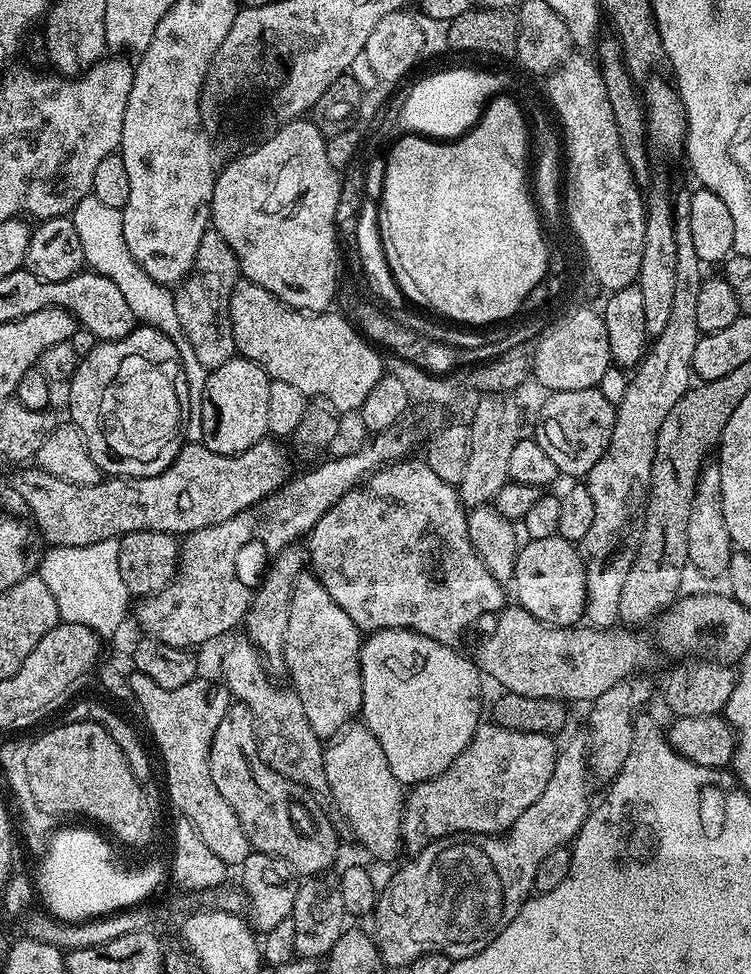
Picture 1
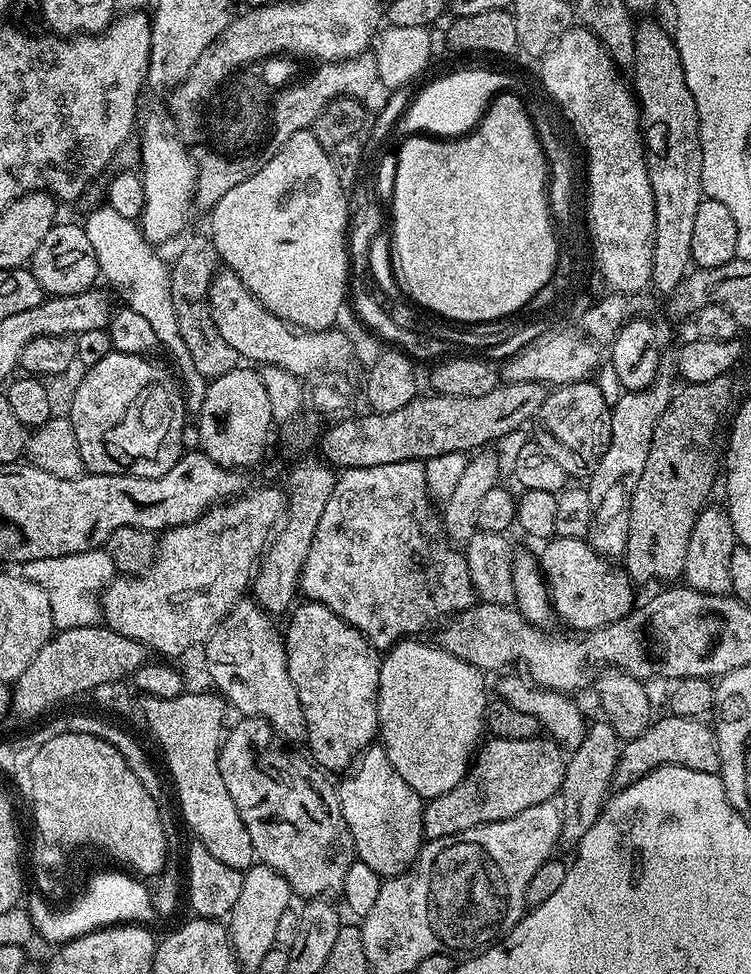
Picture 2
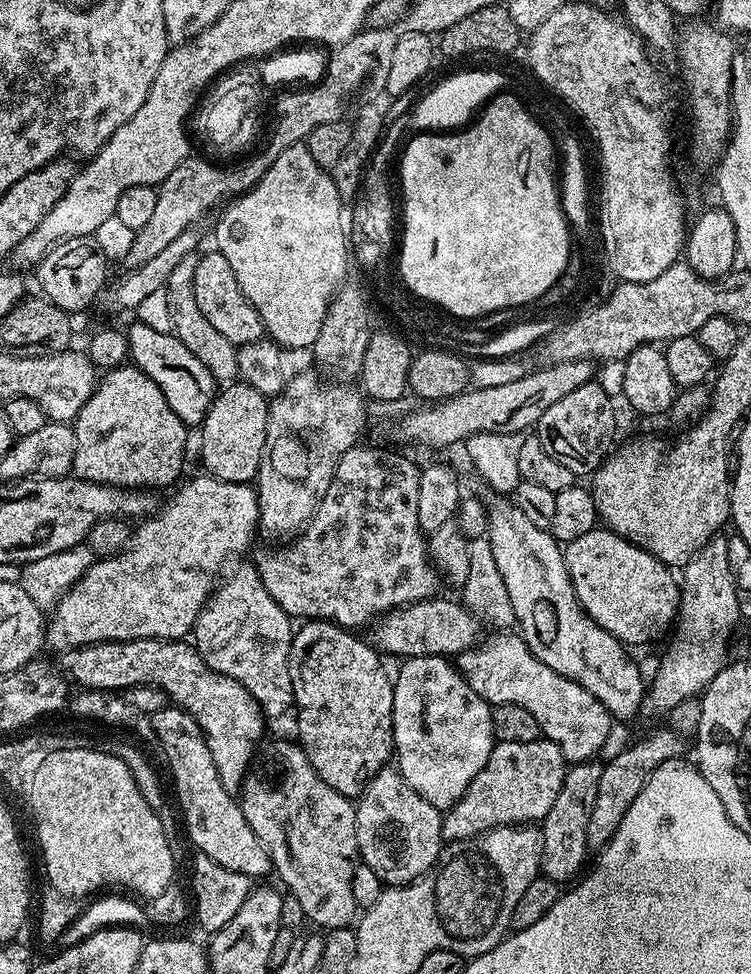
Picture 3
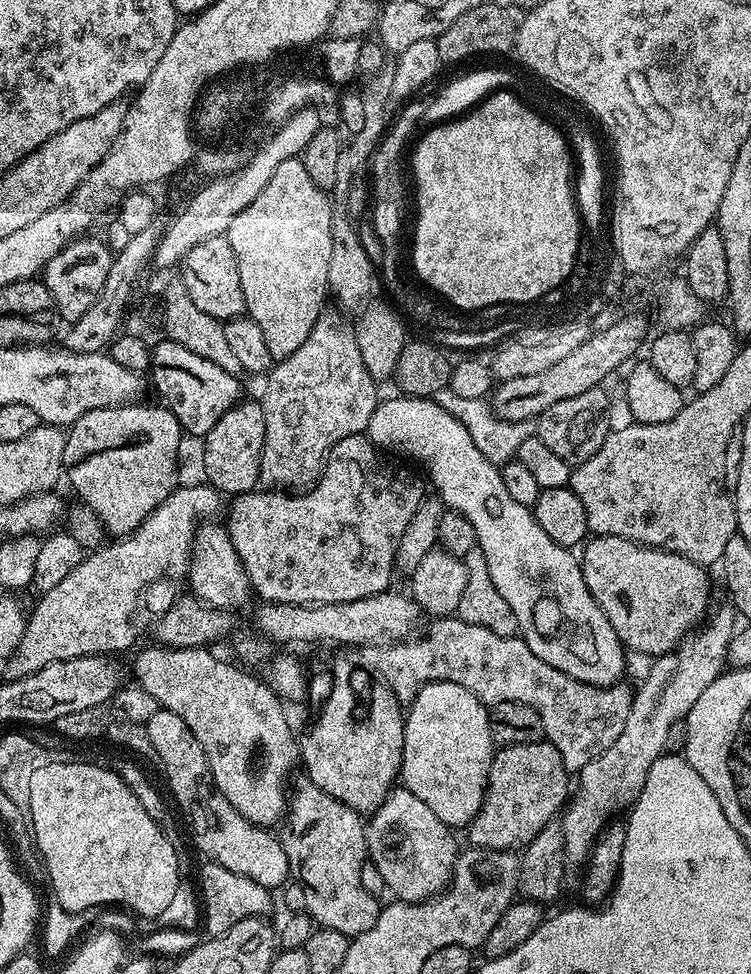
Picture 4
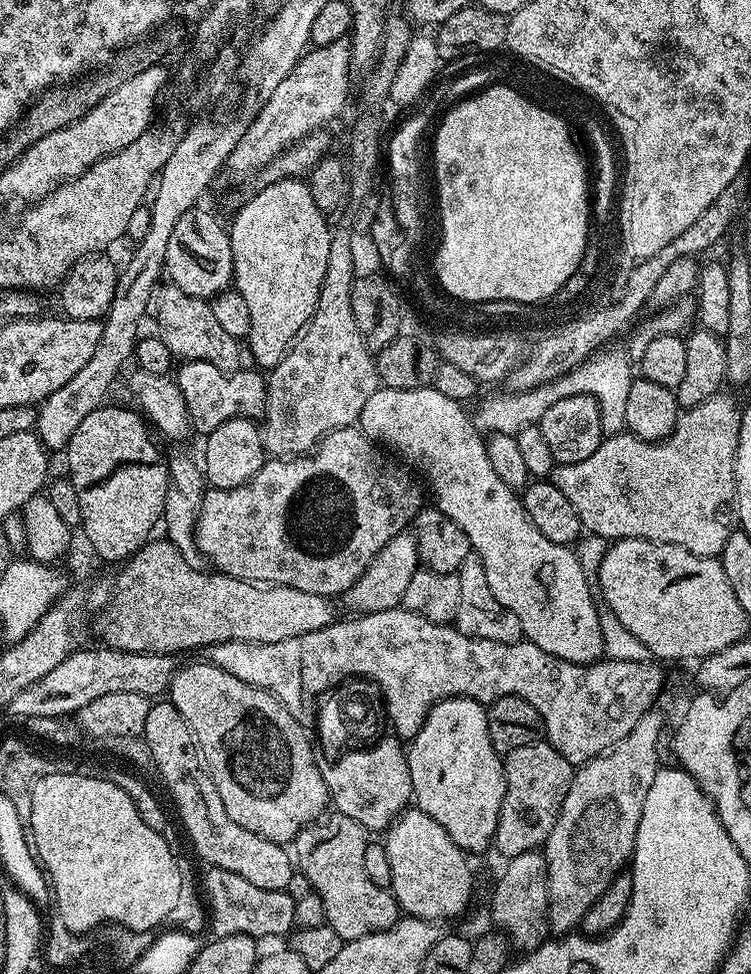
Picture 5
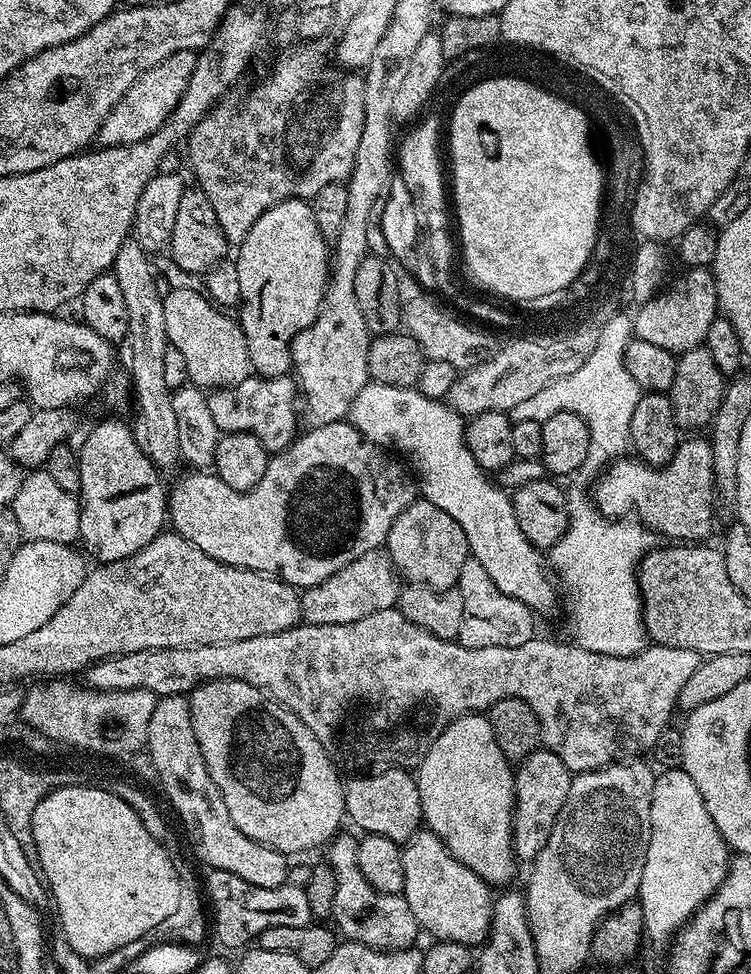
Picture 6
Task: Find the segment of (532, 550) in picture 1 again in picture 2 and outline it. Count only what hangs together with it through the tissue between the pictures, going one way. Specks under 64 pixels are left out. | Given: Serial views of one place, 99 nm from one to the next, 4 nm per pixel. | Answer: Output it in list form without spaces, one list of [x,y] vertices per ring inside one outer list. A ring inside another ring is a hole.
[[[556,536],[543,548],[544,553],[539,553],[538,559],[548,587],[548,599],[552,602],[553,613],[572,627],[569,629],[587,634],[595,628],[605,628],[632,611],[633,581],[619,567],[608,568],[609,561],[599,556],[587,539]]]

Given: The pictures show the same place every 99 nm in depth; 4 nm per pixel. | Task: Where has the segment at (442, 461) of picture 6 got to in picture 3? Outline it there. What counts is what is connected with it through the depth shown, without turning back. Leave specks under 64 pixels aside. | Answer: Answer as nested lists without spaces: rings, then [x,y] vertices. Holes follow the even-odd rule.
[[[507,495],[489,497],[490,550],[494,550],[494,562],[498,562],[502,582],[506,582],[519,635],[528,643],[528,649],[550,670],[590,690],[612,717],[634,715],[646,700],[646,681],[640,677],[639,663],[628,657],[629,649],[620,639],[599,628],[584,613],[574,594],[561,545],[549,529],[532,525]]]

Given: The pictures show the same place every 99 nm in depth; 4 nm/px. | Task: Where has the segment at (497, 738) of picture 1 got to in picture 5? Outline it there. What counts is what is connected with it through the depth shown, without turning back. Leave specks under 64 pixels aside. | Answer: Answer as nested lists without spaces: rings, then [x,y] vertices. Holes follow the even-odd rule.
[[[547,739],[534,742],[530,746],[518,746],[518,750],[506,753],[503,761],[506,794],[502,798],[502,810],[498,810],[498,830],[494,848],[497,848],[504,858],[511,858],[543,849],[550,838],[550,830],[554,830],[554,822],[558,822],[562,802],[566,802],[566,790],[570,790],[574,765],[566,762],[566,758],[562,758],[562,754],[558,754],[558,750],[554,750],[554,746],[549,744]]]

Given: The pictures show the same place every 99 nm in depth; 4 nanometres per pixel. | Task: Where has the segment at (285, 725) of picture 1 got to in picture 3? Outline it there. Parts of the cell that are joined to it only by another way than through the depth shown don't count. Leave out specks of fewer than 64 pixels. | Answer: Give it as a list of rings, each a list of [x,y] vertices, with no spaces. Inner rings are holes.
[[[255,563],[240,564],[228,577],[226,576],[208,597],[207,604],[198,614],[196,624],[192,627],[190,636],[194,641],[195,650],[210,670],[218,674],[226,674],[226,678],[234,678],[234,682],[244,686],[265,717],[280,716],[287,708],[289,711],[294,704],[288,665],[294,631],[293,617],[287,616],[282,606],[278,606],[278,602],[270,598],[266,586],[262,586],[262,578],[258,574]]]

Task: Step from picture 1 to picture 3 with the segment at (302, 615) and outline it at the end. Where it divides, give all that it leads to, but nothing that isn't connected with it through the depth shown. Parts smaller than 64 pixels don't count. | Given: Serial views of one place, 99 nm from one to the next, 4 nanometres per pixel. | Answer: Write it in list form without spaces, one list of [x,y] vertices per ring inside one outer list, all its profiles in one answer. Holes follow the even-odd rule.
[[[304,620],[293,631],[290,646],[290,682],[298,743],[306,758],[314,766],[318,778],[326,786],[334,786],[338,794],[359,798],[370,781],[393,759],[392,710],[394,694],[393,677],[384,669],[381,653],[367,639],[359,640],[355,631],[342,628],[331,620]]]

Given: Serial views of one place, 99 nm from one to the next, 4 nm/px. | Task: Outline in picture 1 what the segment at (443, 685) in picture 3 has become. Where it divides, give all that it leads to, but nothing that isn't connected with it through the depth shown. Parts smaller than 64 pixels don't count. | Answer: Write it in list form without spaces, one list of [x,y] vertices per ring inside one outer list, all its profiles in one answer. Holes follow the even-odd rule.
[[[408,628],[373,632],[361,643],[362,724],[382,742],[386,762],[402,785],[415,786],[446,771],[482,722],[482,673],[456,651]]]

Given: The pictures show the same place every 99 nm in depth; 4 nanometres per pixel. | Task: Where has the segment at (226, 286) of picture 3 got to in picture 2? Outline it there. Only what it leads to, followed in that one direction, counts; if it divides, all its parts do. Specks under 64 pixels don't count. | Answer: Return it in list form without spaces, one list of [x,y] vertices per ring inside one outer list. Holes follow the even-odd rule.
[[[221,267],[216,271],[210,282],[208,301],[218,334],[222,334],[237,354],[253,365],[273,364],[290,374],[308,378],[313,374],[326,373],[327,368],[344,368],[352,360],[354,345],[348,332],[306,332],[291,327],[285,320],[279,320],[270,310],[263,308],[234,270]]]

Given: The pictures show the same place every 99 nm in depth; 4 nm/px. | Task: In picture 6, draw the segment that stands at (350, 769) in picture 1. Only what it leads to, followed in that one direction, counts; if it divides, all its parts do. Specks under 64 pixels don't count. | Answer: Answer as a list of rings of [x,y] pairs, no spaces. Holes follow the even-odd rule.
[[[421,830],[414,833],[408,843],[402,848],[402,874],[404,875],[403,895],[414,910],[414,918],[418,918],[421,929],[432,935],[433,941],[449,940],[469,946],[480,946],[488,939],[488,931],[492,925],[492,906],[494,903],[493,889],[474,870],[462,866],[454,854],[444,845],[444,841],[437,838],[433,832]]]

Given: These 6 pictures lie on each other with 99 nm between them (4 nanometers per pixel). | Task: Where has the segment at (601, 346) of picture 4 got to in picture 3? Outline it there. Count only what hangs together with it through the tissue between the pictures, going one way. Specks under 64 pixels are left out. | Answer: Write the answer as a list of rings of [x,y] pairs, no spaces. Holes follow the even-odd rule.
[[[571,360],[570,362],[540,366],[537,367],[537,372],[525,371],[524,376],[516,379],[515,382],[509,382],[502,386],[490,386],[490,390],[472,388],[449,400],[441,400],[431,406],[420,406],[415,412],[399,417],[400,436],[408,444],[421,444],[422,447],[428,448],[431,444],[458,443],[459,445],[468,437],[483,432],[498,435],[514,434],[515,432],[527,433],[529,430],[535,429],[542,414],[546,414],[546,410],[550,410],[550,406],[554,406],[554,402],[559,402],[561,398],[566,398],[566,394],[578,390],[578,386],[593,383],[594,368],[592,372],[592,367],[594,367],[592,360]]]

